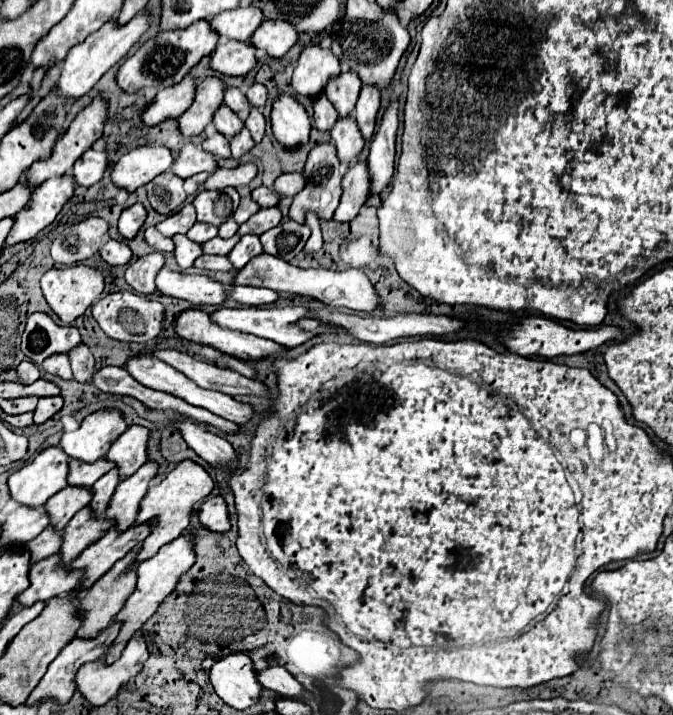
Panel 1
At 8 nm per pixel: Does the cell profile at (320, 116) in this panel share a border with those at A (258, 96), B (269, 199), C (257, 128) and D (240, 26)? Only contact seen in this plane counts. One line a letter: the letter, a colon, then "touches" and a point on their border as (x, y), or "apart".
A: apart
B: apart
C: apart
D: apart

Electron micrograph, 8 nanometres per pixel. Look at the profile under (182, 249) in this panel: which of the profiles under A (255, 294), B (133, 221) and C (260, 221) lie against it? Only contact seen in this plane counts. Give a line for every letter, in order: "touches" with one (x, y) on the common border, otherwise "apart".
A: apart
B: apart
C: apart

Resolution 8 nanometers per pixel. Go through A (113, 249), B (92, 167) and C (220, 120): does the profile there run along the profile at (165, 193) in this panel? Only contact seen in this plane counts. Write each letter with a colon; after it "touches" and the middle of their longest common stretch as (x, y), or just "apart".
A: apart
B: apart
C: apart

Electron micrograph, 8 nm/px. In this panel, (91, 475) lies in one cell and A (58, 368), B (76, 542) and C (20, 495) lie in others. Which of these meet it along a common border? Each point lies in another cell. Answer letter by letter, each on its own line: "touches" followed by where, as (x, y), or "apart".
A: apart
B: apart
C: touches (67, 472)

